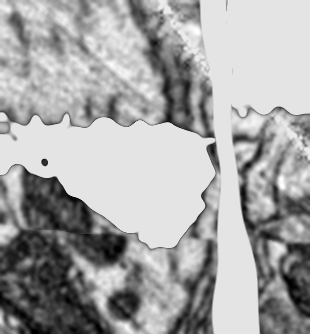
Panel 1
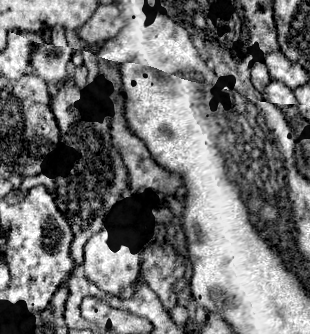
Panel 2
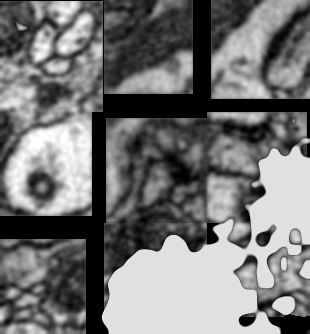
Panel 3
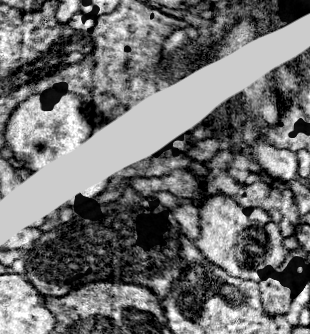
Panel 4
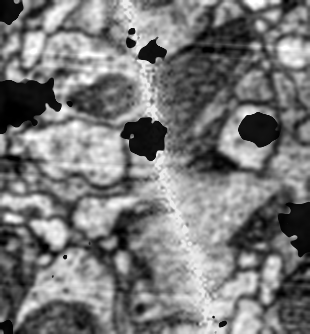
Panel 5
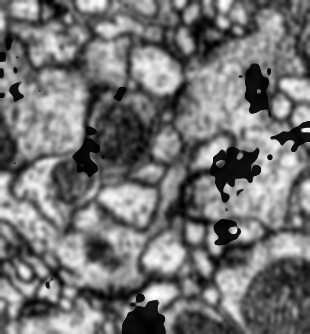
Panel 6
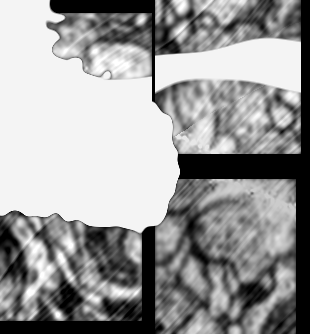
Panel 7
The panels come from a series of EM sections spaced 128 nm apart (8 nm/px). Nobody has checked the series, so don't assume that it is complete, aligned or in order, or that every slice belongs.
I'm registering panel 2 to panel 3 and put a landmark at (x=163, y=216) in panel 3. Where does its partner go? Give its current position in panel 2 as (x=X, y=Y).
(x=128, y=176)

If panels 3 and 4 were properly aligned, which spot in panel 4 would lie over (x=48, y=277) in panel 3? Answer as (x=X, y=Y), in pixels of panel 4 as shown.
(x=51, y=244)

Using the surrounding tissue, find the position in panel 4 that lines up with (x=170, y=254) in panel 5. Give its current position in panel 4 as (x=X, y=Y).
(x=160, y=73)

